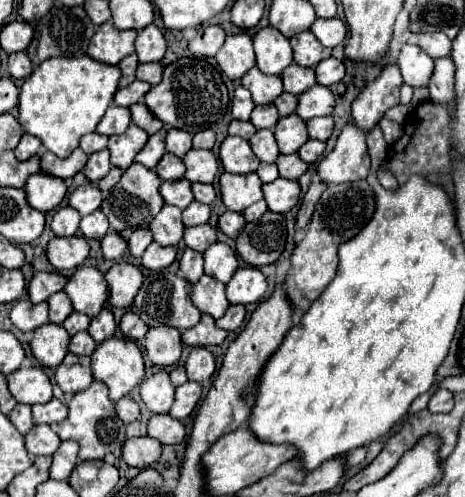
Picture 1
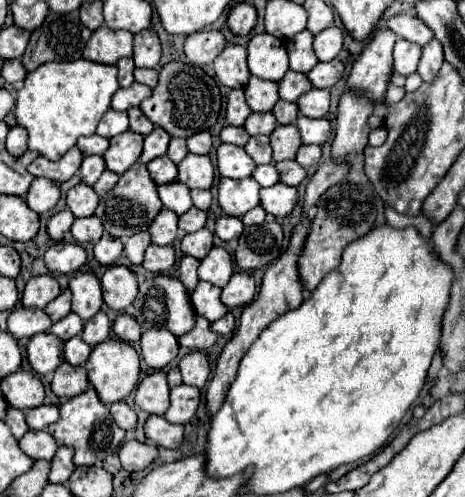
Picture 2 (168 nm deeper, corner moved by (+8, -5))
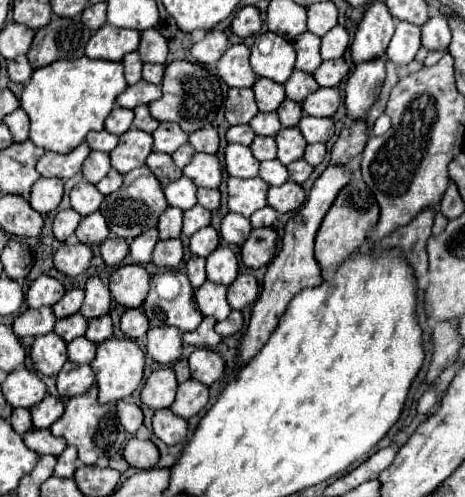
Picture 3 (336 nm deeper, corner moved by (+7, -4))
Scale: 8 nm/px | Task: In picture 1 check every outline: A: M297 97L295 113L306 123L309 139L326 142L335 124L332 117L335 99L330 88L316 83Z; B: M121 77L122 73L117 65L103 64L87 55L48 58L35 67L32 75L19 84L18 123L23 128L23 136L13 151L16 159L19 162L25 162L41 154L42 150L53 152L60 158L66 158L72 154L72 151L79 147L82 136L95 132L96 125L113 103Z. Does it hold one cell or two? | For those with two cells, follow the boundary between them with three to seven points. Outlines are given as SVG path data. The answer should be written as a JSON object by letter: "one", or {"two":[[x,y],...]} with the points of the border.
{"A":{"two":[[331,115],[311,117],[304,122]]},"B":{"two":[[23,133],[27,132],[34,135],[41,142],[43,149]]}}

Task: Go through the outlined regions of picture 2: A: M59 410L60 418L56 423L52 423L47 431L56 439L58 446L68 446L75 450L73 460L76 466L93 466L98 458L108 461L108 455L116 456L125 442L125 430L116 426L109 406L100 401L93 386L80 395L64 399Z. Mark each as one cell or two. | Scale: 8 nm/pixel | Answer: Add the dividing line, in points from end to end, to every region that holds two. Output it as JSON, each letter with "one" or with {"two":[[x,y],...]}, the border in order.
{"A":"one"}

